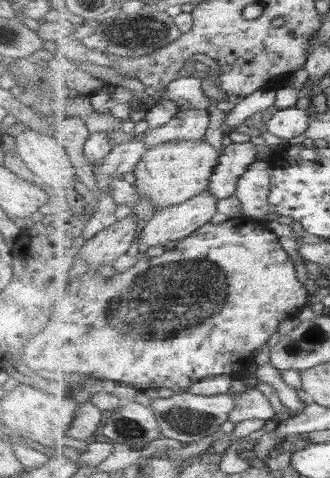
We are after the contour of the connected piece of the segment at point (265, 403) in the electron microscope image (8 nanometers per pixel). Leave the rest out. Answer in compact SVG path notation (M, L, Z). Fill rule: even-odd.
M259 388L245 389L237 398L235 408L230 415L230 422L234 425L244 420L260 419L272 420L276 408L269 397Z

